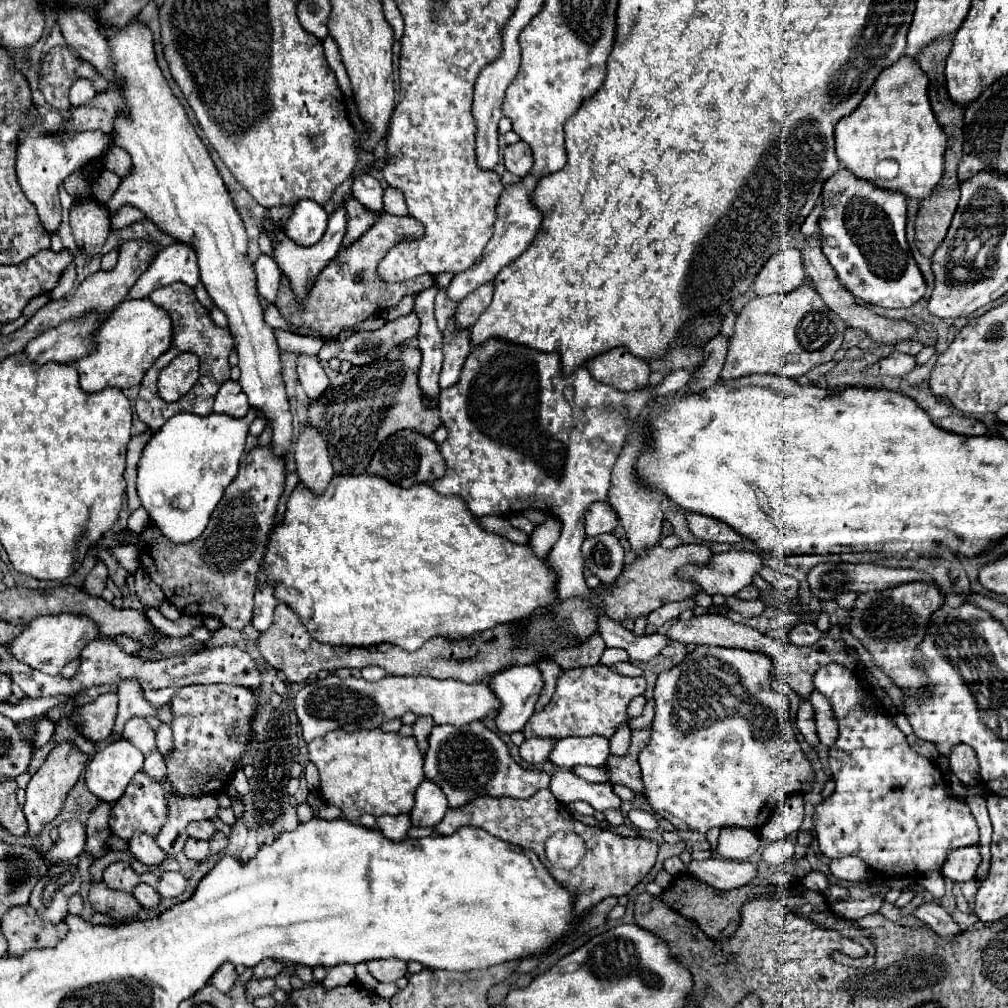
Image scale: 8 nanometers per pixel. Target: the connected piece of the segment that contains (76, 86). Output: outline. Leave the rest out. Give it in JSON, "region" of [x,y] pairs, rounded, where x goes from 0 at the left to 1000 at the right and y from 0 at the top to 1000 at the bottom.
{"region":[[[79,77],[71,83],[69,87],[69,103],[71,105],[81,105],[85,103],[87,99],[91,99],[91,95],[95,95],[91,83],[85,79],[85,77]]]}

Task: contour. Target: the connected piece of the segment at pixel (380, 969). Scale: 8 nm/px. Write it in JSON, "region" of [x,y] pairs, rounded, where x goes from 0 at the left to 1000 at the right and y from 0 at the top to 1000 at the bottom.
{"region":[[[367,952],[365,962],[379,976],[393,974],[395,970],[403,968],[403,954],[401,952]]]}

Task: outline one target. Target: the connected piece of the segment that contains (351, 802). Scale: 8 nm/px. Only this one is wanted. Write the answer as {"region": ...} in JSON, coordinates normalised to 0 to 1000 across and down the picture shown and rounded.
{"region":[[[377,722],[357,726],[329,724],[306,738],[306,754],[313,758],[317,766],[317,790],[325,798],[335,800],[341,812],[349,815],[359,808],[381,810],[407,806],[411,800],[411,786],[421,774],[421,750],[417,752],[411,730],[381,726]]]}

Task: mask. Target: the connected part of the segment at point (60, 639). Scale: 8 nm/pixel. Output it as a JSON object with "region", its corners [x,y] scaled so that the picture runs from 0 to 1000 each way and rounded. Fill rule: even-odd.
{"region":[[[54,609],[54,611],[38,611],[34,613],[24,627],[10,637],[10,647],[24,659],[28,659],[34,665],[40,665],[44,669],[56,671],[60,665],[73,653],[79,651],[81,643],[99,633],[99,623],[89,615],[87,611],[77,611],[77,609]]]}

